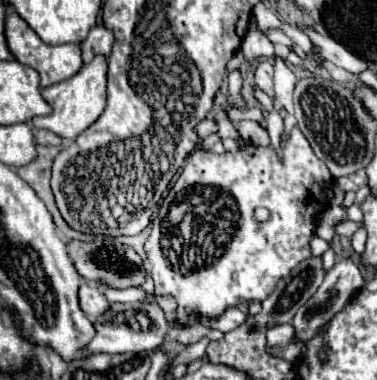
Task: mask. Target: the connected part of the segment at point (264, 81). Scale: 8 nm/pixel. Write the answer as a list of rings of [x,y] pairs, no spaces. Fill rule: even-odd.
[[[260,58],[260,60],[258,60],[258,66],[256,66],[256,70],[254,70],[254,82],[256,82],[256,86],[260,86],[266,94],[270,94],[272,98],[276,98],[272,74],[274,74],[272,62],[268,62],[266,58]]]

